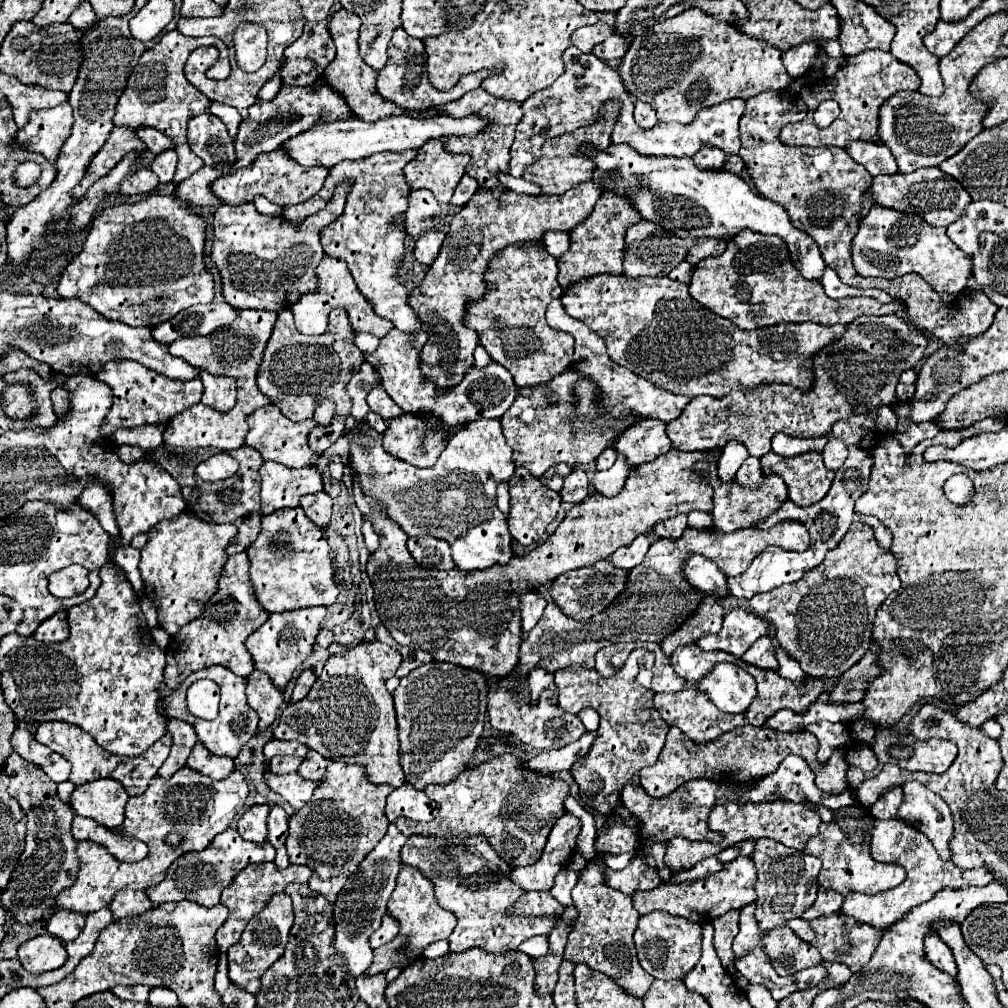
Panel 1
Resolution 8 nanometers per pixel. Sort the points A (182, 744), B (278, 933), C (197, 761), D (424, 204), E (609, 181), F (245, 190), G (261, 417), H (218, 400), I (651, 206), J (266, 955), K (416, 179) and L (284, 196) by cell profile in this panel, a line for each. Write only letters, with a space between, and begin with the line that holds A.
A
B J
C
D
E I
F L
G
H
K

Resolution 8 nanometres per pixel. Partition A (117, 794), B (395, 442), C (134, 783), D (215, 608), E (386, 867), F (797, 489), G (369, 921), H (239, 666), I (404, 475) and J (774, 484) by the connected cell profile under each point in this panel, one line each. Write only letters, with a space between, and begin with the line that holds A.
A
B
C
D H
E G
F
I
J

